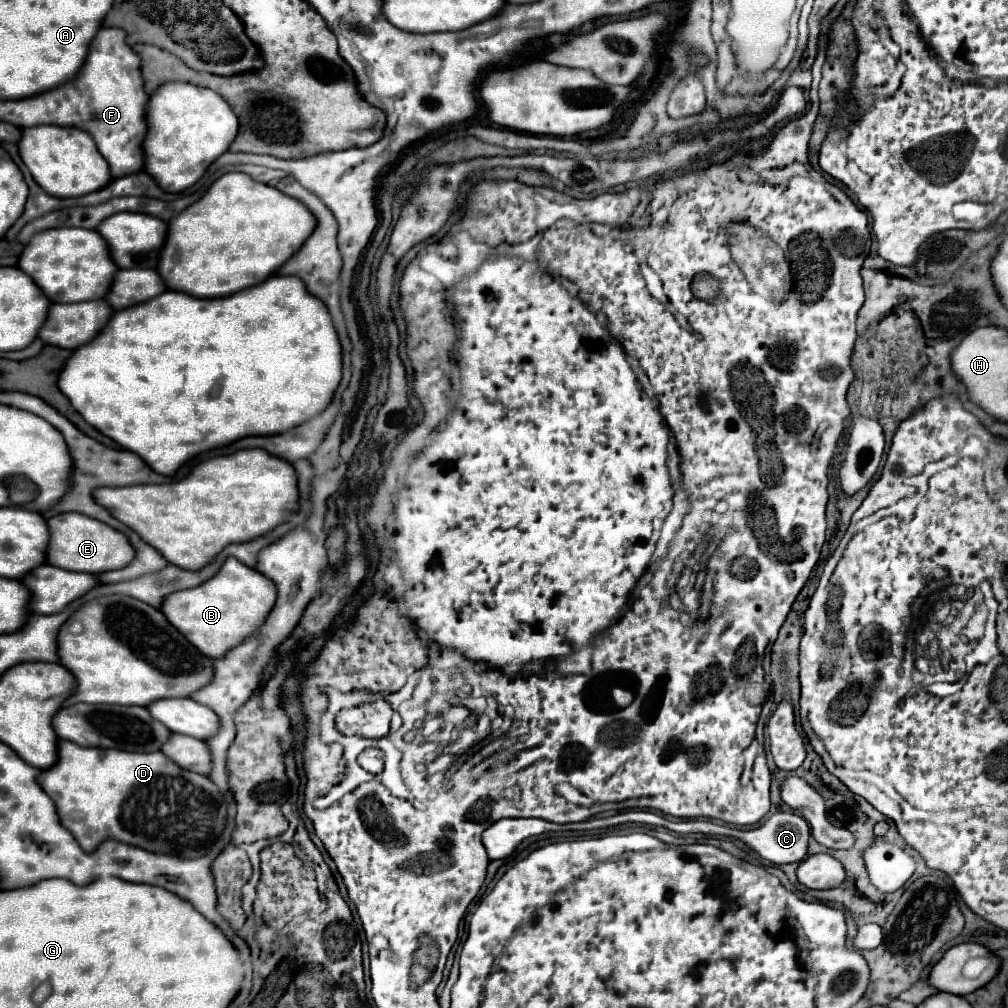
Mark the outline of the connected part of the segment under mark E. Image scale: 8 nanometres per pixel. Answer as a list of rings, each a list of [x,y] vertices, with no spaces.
[[[59,513],[57,517],[51,517],[47,525],[51,531],[49,565],[55,565],[67,571],[105,573],[113,569],[123,569],[135,559],[135,549],[131,547],[129,539],[121,531],[93,517],[85,517],[83,513]]]

